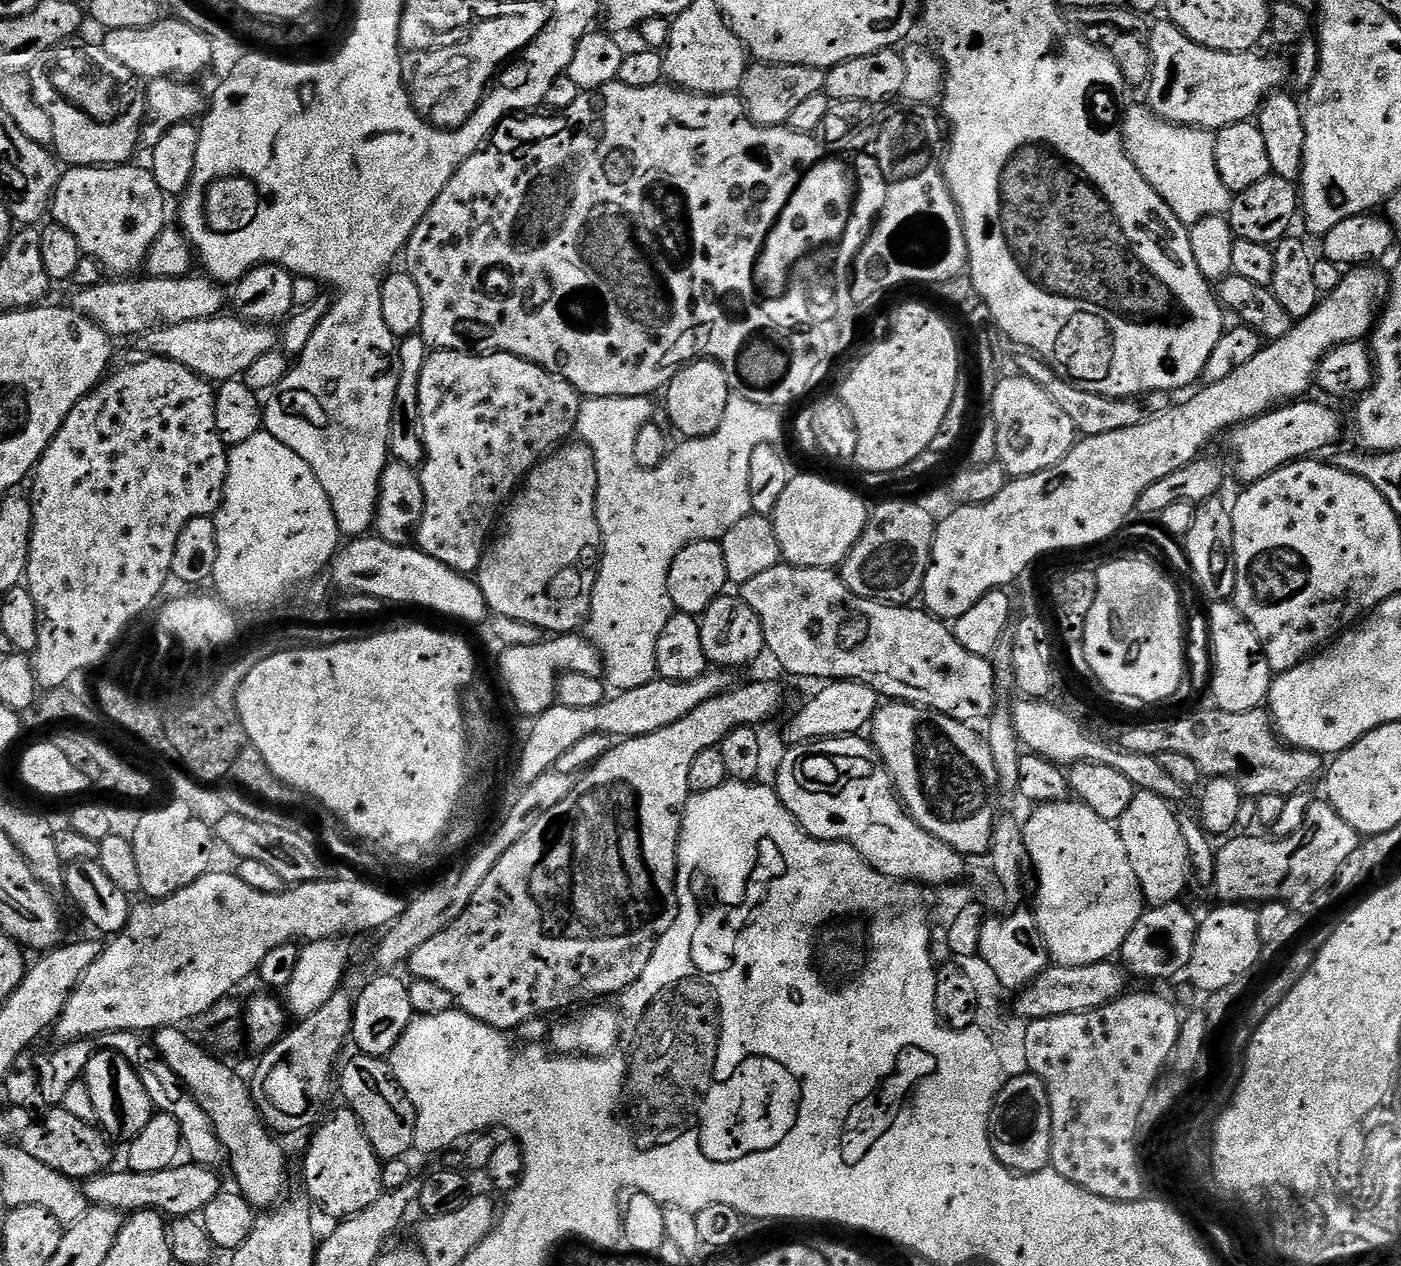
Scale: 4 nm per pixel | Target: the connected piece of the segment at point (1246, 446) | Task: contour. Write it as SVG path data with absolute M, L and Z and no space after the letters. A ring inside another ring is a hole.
M1301 398L1277 406L1271 412L1264 412L1253 420L1231 429L1227 437L1228 448L1232 451L1232 460L1236 463L1236 476L1241 480L1241 485L1257 484L1259 480L1283 468L1285 464L1315 457L1323 448L1339 442L1340 431L1344 428L1339 414L1324 404L1315 404L1308 399Z

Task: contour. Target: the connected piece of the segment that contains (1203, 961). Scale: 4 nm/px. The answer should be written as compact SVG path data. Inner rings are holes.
M1243 904L1216 906L1208 917L1199 921L1194 942L1194 954L1186 969L1186 976L1201 994L1217 992L1230 982L1244 980L1247 972L1260 960L1262 945L1258 934L1256 912Z

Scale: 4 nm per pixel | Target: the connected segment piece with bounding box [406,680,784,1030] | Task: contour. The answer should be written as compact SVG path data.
M756 680L753 684L742 685L741 688L729 687L728 691L710 698L710 702L702 702L698 710L690 710L690 714L674 722L674 726L666 726L654 734L613 743L608 753L577 779L574 790L570 790L570 794L566 794L566 798L562 798L562 802L558 802L554 810L542 814L542 818L538 818L538 822L530 826L529 832L512 849L506 850L506 854L502 854L498 866L490 870L486 882L482 882L478 894L470 898L470 906L466 906L463 914L450 926L446 926L442 934L434 934L430 942L422 942L422 946L414 950L406 965L407 971L412 971L411 975L415 979L443 986L456 999L456 1008L459 1011L470 1014L478 1022L501 1030L515 1030L519 1024L535 1016L548 1018L551 1017L551 1012L560 1012L563 1008L574 1007L575 1004L588 1006L593 1002L603 1001L603 996L615 997L625 992L640 977L642 970L646 970L662 934L670 930L676 917L676 855L682 843L684 808L688 805L690 766L694 758L698 758L702 750L717 747L735 728L760 726L763 720L770 719L783 704L782 685L775 684L772 680Z

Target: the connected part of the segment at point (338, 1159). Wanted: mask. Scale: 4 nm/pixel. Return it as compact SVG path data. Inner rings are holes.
M350 1110L343 1111L330 1117L324 1125L321 1123L311 1133L312 1141L304 1156L304 1184L308 1187L307 1195L311 1203L320 1205L339 1218L357 1216L382 1195L382 1161L370 1146L364 1128L355 1114Z

